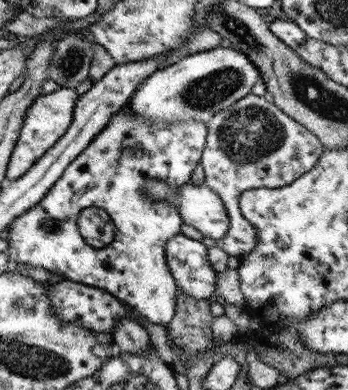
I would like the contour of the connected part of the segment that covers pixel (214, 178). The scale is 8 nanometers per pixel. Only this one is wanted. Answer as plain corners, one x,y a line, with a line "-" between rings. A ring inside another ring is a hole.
251,93
246,94
225,110
212,116
205,126
206,139
200,154
199,166
203,170
204,183
221,199
229,219
229,228
225,236
217,239
215,246
221,248
228,256
242,257
254,248
256,230
240,213
238,207
239,195
244,190
249,189
287,186
297,177
305,174
317,162
324,149
312,132
304,130
263,96
256,96

